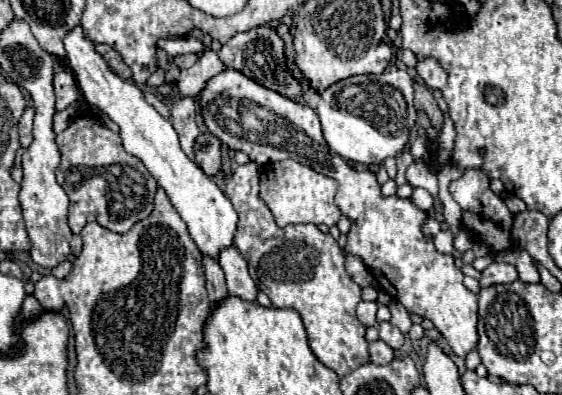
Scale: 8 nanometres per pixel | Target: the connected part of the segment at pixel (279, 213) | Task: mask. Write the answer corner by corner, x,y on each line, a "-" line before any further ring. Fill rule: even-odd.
292,159
272,165
270,171
268,167
264,167
260,175
260,199
268,205
278,227
286,227
290,223
326,223
328,227
336,225
342,215
338,205
334,203
336,187
338,183
334,179
328,179
326,175
320,175

